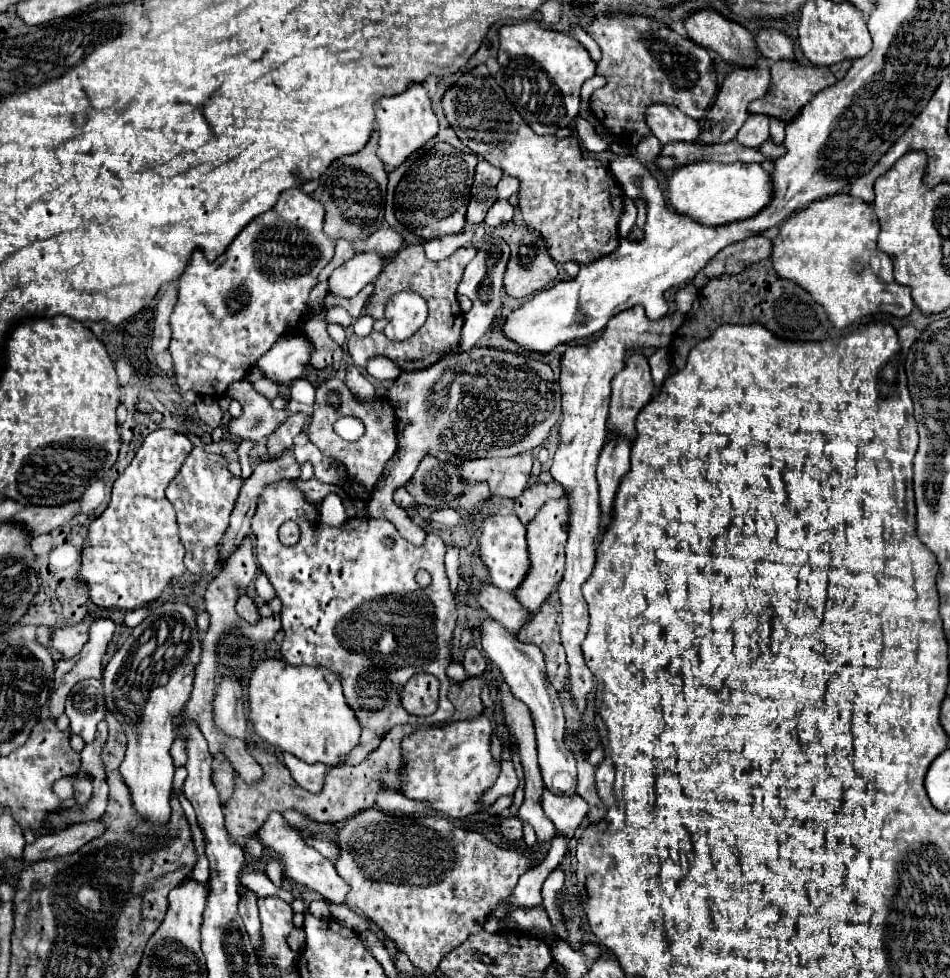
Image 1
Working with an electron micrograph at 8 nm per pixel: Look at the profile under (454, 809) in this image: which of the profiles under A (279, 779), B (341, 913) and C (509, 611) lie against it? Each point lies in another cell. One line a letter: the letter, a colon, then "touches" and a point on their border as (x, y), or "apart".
A: touches (399, 762)
B: apart
C: apart

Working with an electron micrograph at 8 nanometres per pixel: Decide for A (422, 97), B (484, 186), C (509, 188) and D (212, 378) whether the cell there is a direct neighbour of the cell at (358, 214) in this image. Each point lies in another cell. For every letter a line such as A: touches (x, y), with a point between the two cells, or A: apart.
A: touches (377, 155)
B: apart
C: apart
D: touches (324, 218)

